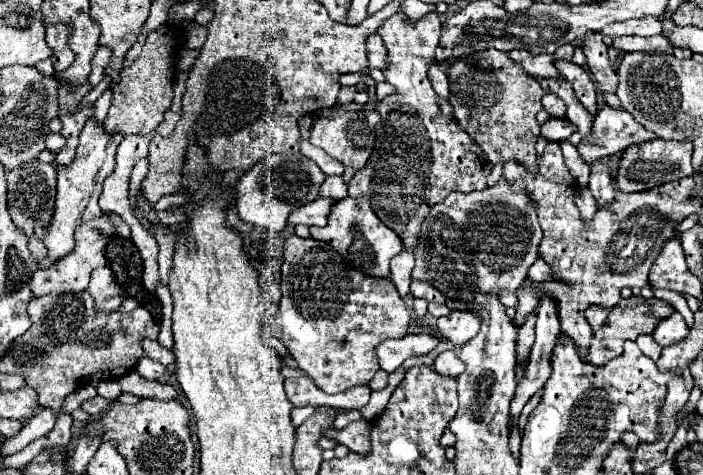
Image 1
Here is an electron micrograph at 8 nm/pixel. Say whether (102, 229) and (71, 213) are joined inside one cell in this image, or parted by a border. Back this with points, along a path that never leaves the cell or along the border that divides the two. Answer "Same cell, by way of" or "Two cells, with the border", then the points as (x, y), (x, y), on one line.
Two cells, with the border (52, 265), (73, 251), (75, 246), (74, 232), (76, 232), (77, 227), (89, 221), (97, 220), (101, 215), (105, 214)

